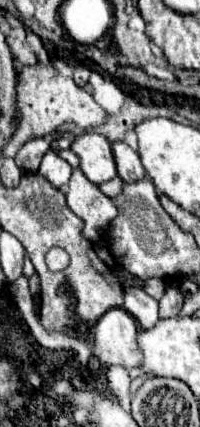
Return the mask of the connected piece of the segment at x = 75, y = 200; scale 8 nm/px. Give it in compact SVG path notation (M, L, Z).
M80 168L72 170L72 178L68 182L68 194L66 194L70 210L84 220L82 234L90 242L98 242L108 224L116 218L116 206L112 198L108 198L96 184L92 184Z

